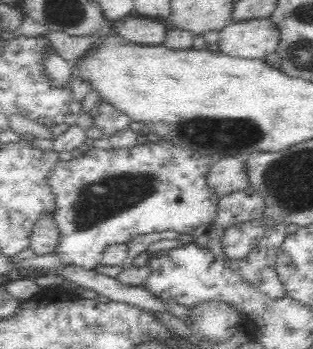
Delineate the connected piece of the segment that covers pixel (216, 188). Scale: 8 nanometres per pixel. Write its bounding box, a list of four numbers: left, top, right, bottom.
[207,157,249,199]

